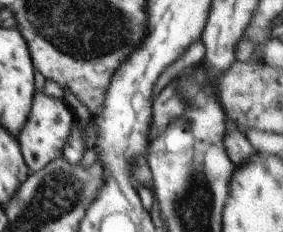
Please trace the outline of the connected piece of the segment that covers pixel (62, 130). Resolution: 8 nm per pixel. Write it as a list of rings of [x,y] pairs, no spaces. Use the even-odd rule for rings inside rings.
[[[36,93],[24,128],[17,138],[25,163],[32,172],[44,168],[50,161],[62,155],[64,145],[71,135],[76,115],[69,104],[62,99],[52,99],[45,93]]]

